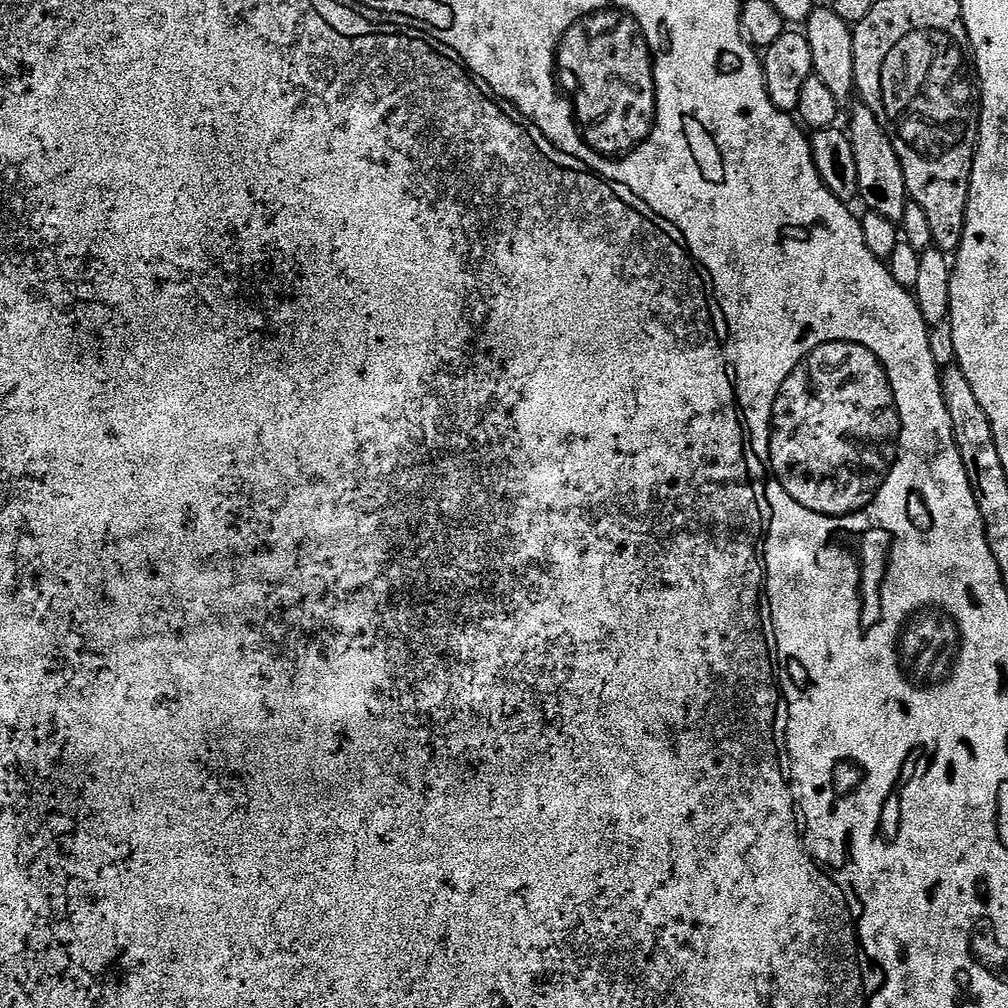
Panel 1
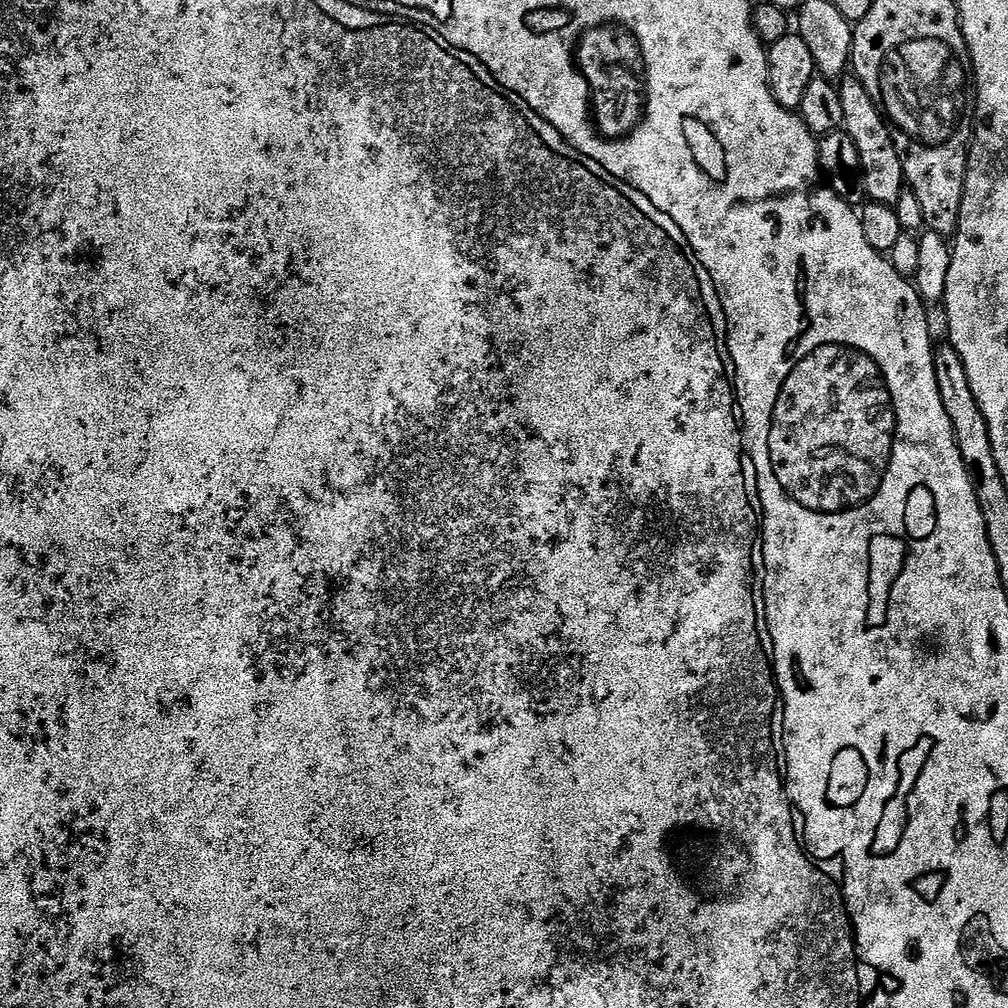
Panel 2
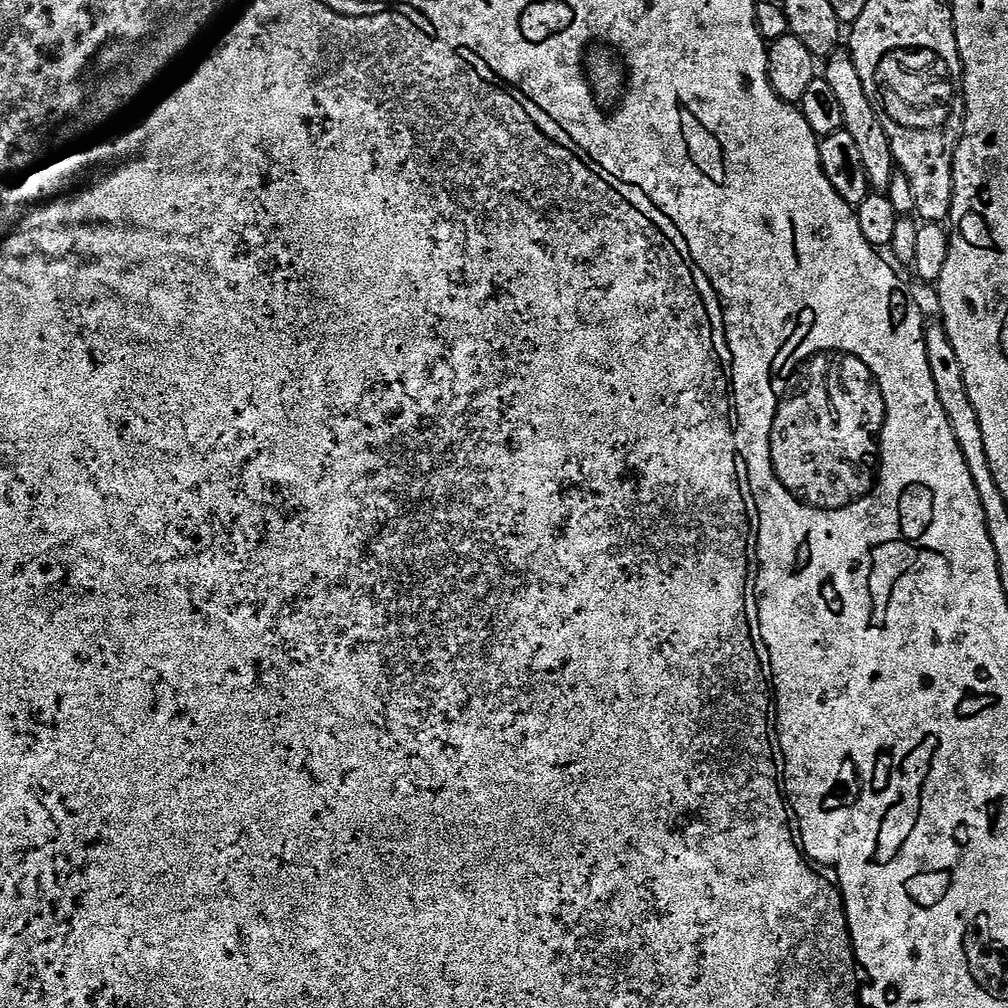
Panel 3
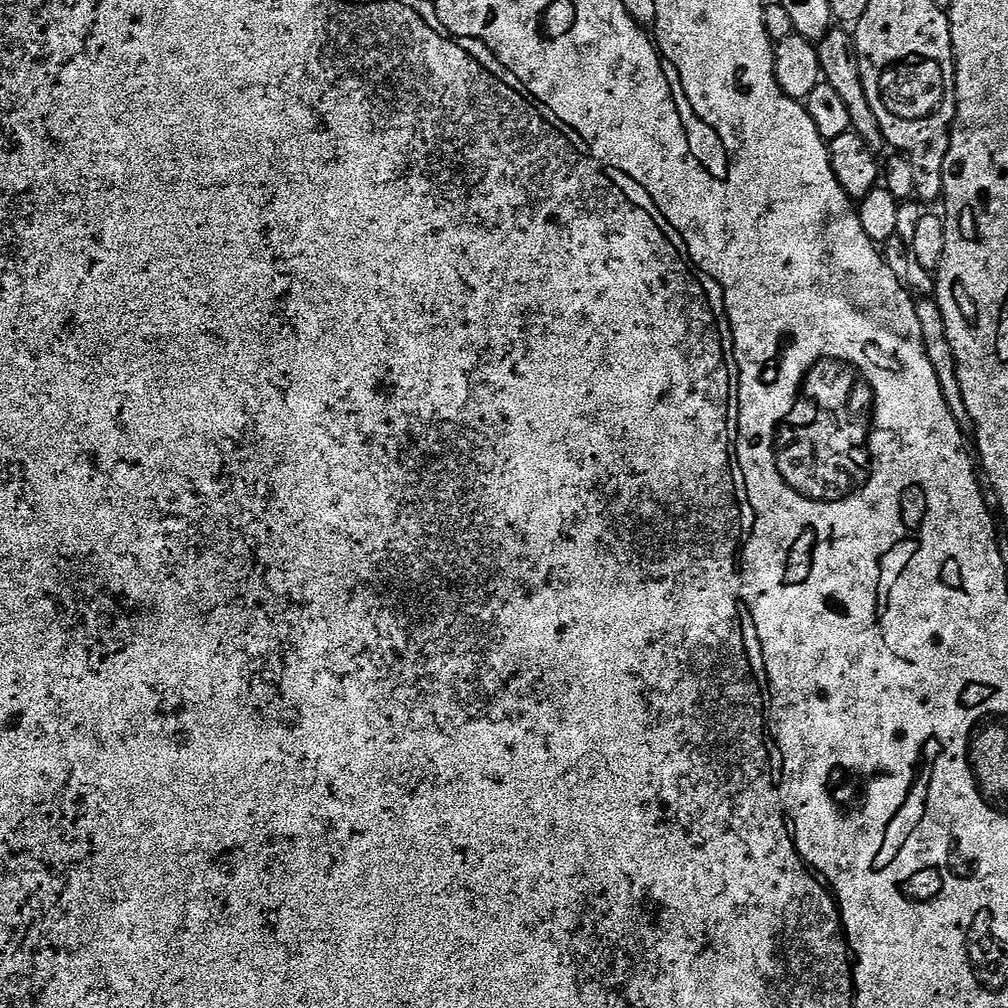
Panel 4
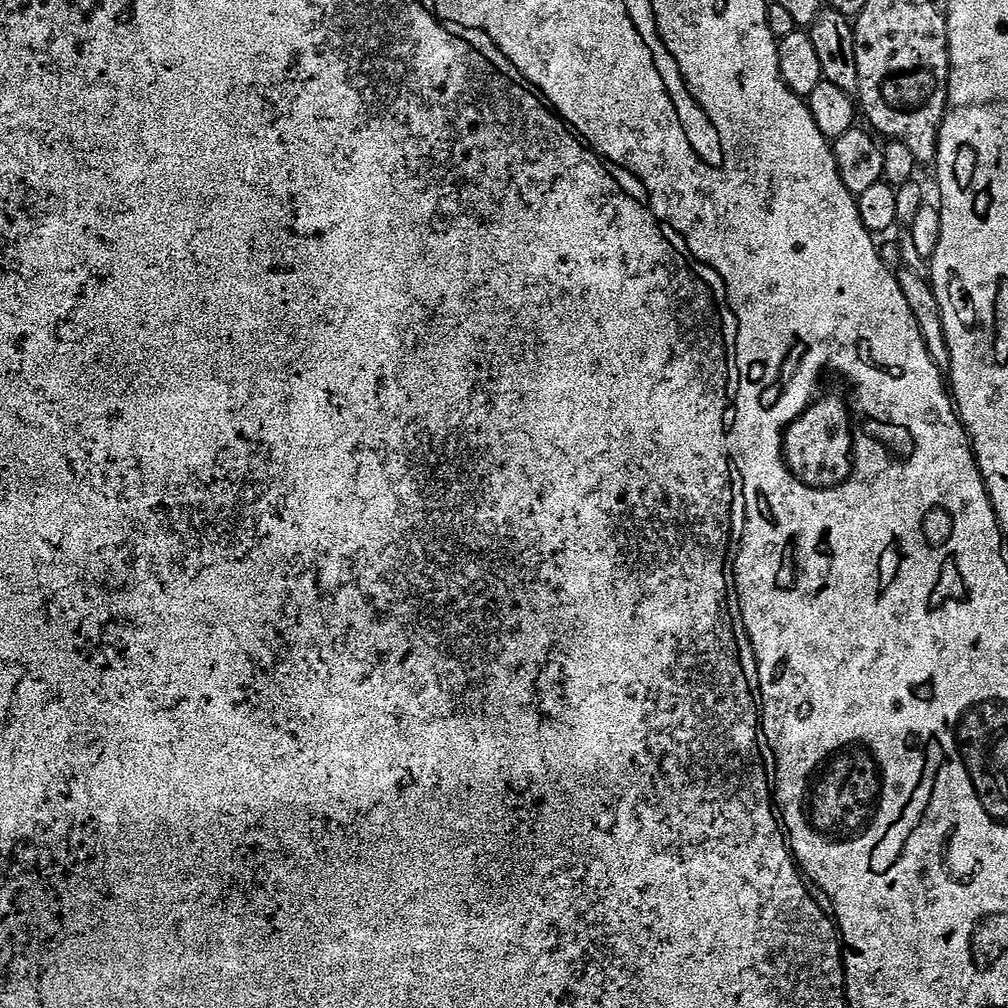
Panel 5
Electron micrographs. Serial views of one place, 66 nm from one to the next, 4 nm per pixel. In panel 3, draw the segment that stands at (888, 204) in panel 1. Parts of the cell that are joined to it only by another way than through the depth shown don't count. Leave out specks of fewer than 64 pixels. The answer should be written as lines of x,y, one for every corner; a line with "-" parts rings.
837,50
827,59
828,64
823,65
822,78
834,90
839,104
842,106
842,116
844,118
843,131
854,138
854,143
858,145
858,150
862,153
862,162
866,166
868,183
873,189
886,190
890,186
894,173
898,165
890,150
890,138
886,138
886,130
882,130
882,122
870,106
870,98
866,98
866,90
862,86
862,78
858,75
858,66
854,66
852,53
848,50

